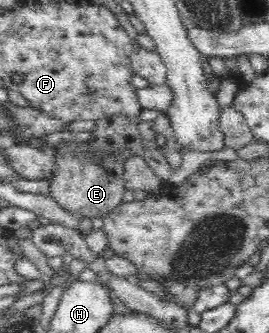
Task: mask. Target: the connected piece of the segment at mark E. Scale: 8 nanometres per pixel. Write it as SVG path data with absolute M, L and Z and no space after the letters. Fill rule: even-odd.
M112 115L109 117L101 118L95 122L94 140L90 141L61 141L57 145L57 151L54 154L55 167L53 177L51 178L49 195L54 197L56 203L62 206L62 208L72 214L76 214L78 217L88 218L103 218L109 212L112 212L120 203L122 203L122 197L126 190L126 179L124 178L124 164L128 158L134 155L142 156L143 146L145 142L143 136L138 130L138 123L140 117L129 117L126 115ZM88 150L95 150L99 156L103 156L99 161L92 163L90 159L86 159L86 152Z

